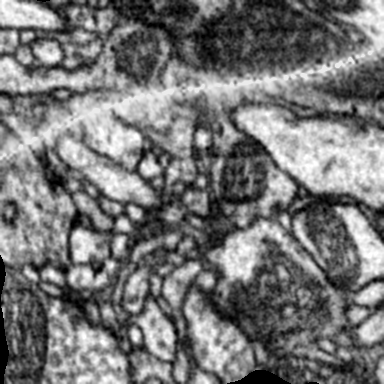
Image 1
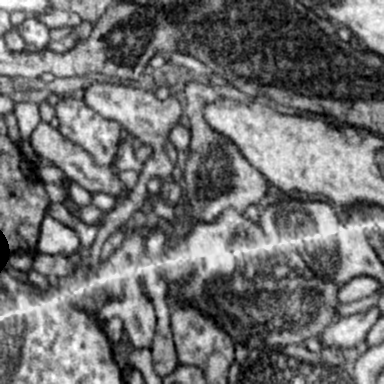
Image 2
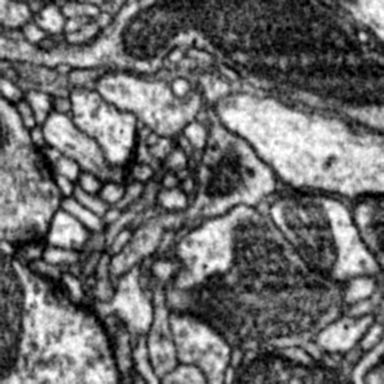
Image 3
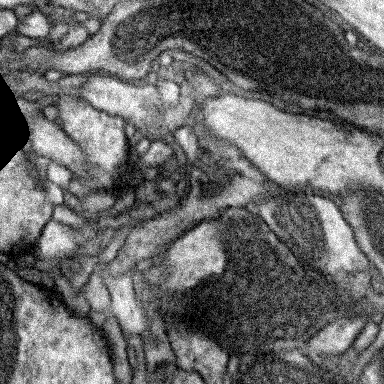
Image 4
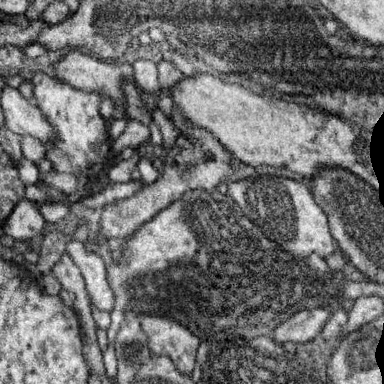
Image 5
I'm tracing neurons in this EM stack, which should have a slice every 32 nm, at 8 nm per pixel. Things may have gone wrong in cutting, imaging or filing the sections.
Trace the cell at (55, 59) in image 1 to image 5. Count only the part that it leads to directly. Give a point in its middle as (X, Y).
(13, 2)

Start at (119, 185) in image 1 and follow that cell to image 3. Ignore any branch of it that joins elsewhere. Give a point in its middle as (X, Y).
(60, 133)

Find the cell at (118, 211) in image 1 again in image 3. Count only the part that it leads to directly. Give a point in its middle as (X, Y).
(89, 183)

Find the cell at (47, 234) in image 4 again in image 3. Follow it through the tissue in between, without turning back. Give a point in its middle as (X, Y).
(66, 233)

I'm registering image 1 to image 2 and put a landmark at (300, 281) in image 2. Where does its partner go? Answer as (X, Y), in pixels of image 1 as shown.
(316, 285)

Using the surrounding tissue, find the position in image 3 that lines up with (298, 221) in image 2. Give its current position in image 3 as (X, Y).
(311, 218)

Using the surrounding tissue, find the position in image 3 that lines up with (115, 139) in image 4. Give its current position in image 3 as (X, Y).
(124, 133)

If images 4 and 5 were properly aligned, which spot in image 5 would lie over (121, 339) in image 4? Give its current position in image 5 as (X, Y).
(92, 318)

